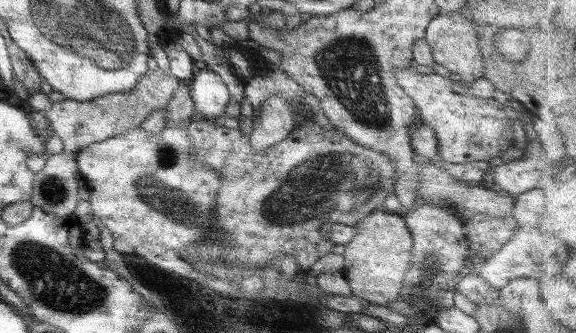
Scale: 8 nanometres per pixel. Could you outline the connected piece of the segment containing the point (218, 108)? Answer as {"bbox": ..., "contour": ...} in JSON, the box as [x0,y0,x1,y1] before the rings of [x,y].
{"bbox":[188,68,231,118],"contour":[[[208,68],[200,69],[194,71],[188,85],[195,113],[199,112],[208,118],[224,114],[231,97],[218,75]]]}

